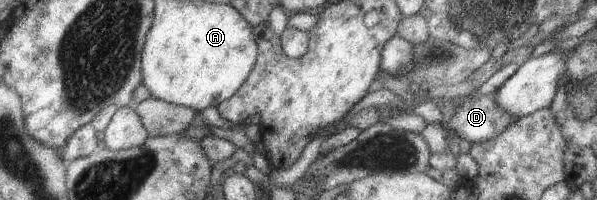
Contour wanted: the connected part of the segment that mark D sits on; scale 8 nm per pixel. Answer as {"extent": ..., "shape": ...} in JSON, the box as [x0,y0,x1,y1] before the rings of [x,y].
{"extent":[442,90,518,145],"shape":[[[497,90],[488,94],[474,92],[470,96],[452,98],[454,113],[447,121],[442,121],[445,130],[454,132],[456,137],[464,139],[470,145],[500,134],[518,118],[510,116],[504,108],[498,106],[496,95]]]}

